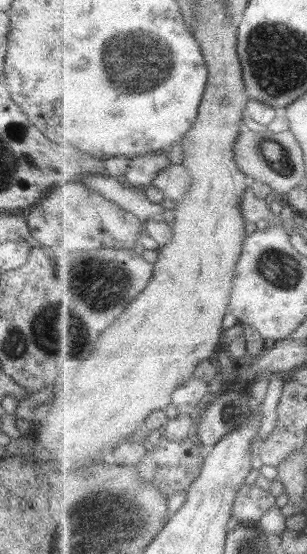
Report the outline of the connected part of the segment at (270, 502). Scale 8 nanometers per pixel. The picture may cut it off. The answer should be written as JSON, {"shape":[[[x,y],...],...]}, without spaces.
{"shape":[[[246,483],[239,493],[238,503],[234,507],[233,514],[239,521],[246,519],[259,523],[259,521],[272,509],[278,505],[278,497],[272,492],[256,484]]]}

